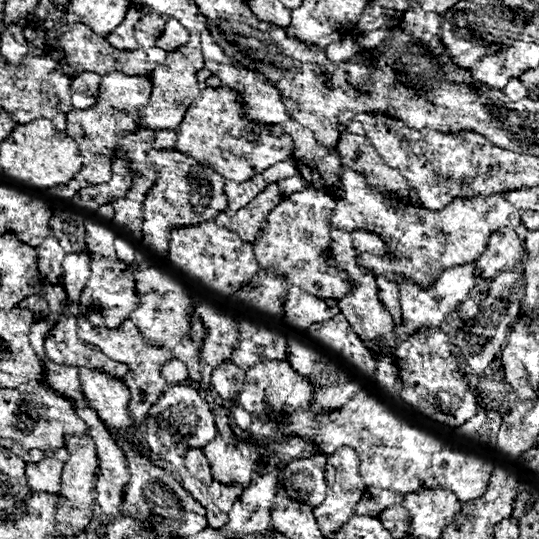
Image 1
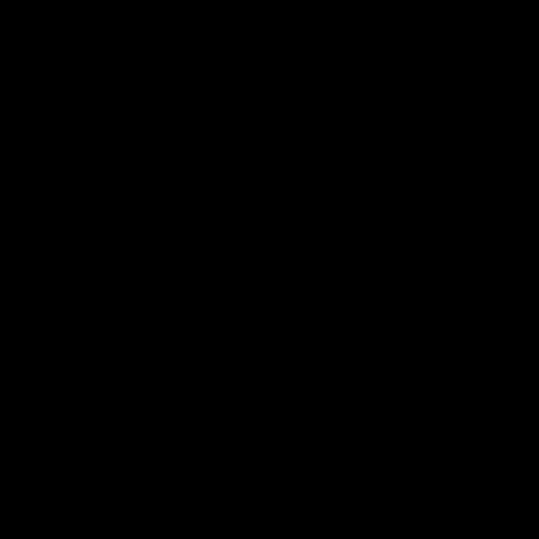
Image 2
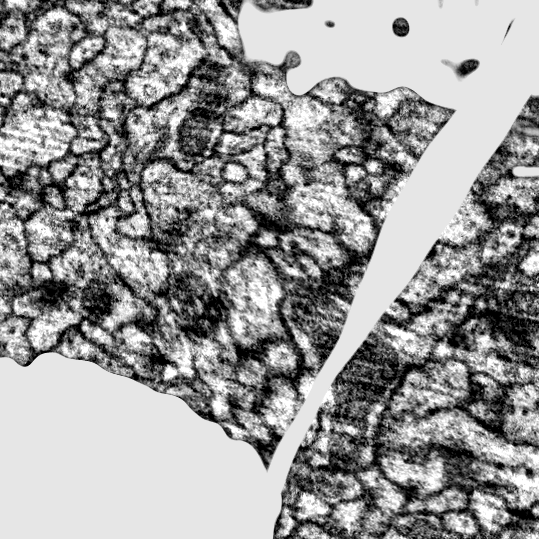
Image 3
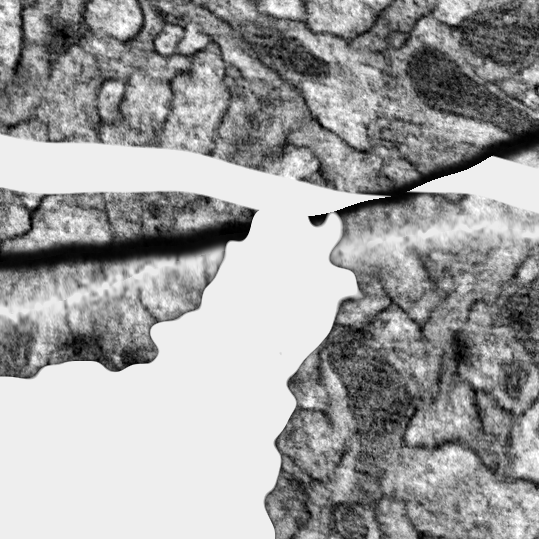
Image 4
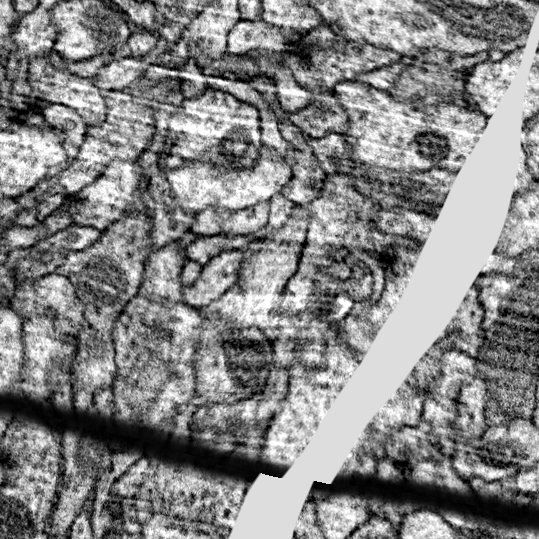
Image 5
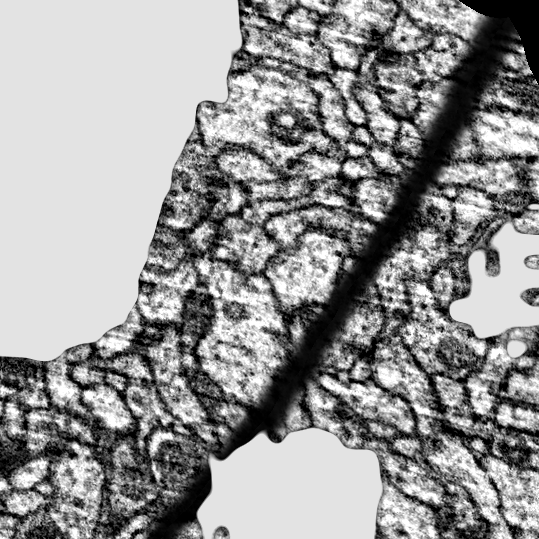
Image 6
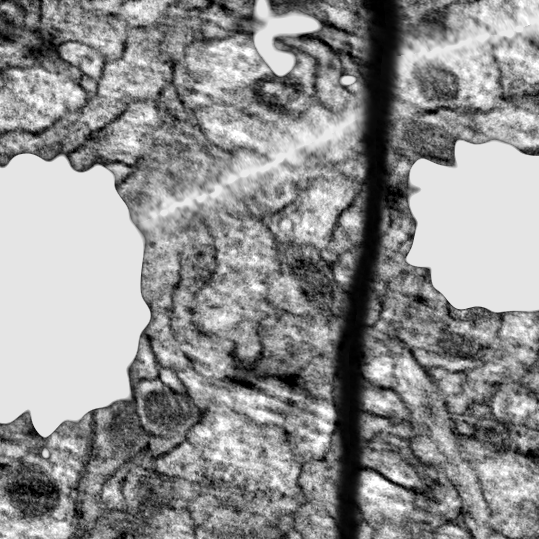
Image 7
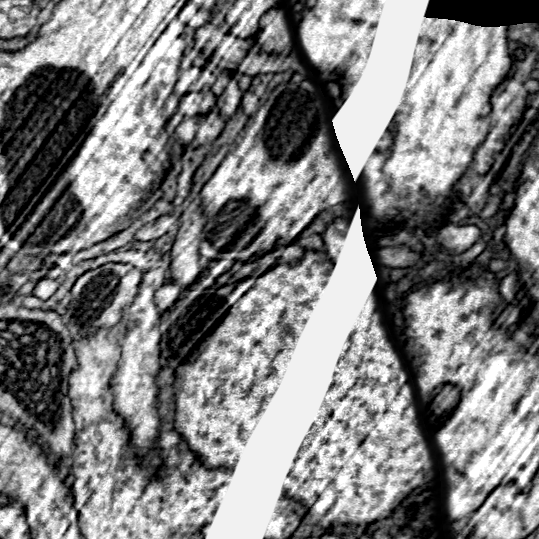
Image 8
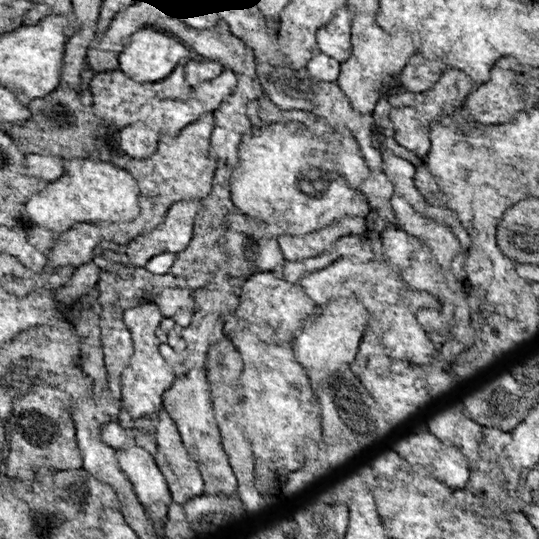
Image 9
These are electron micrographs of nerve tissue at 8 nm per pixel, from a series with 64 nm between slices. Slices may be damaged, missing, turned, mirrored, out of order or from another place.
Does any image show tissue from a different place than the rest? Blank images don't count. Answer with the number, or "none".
8

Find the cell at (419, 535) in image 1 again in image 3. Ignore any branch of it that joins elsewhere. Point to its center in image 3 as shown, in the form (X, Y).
(492, 511)

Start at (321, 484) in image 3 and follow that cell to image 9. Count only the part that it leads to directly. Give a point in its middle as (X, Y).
(335, 520)

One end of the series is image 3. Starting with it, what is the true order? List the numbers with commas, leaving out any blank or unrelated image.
3, 4, 1, 9, 6, 7, 5

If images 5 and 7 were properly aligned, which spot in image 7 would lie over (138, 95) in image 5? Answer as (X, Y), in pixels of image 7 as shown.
(154, 34)

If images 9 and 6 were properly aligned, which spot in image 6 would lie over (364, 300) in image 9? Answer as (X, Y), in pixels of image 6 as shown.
(337, 242)

